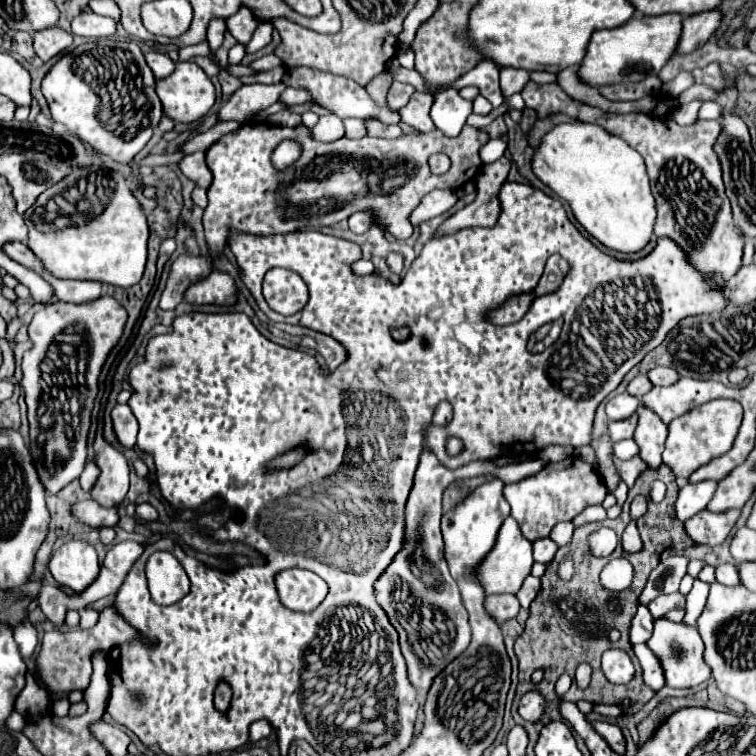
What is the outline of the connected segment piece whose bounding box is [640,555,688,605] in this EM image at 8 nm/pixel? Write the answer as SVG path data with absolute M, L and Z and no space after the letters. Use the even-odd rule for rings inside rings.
M666 557L658 563L658 567L650 573L648 583L640 595L640 603L648 605L652 599L656 599L658 595L668 595L668 593L676 593L680 587L682 577L686 575L686 565L688 559L686 557Z

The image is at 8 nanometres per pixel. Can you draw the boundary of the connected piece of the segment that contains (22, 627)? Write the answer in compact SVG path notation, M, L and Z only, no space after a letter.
M30 621L18 623L14 627L14 635L16 635L16 643L20 647L20 653L22 653L24 661L30 663L34 659L34 651L36 651L36 645L38 645L38 641L36 641L36 629L32 627Z

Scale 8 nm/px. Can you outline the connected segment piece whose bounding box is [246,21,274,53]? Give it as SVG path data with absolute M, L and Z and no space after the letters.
M260 21L258 27L256 27L256 31L254 31L254 35L252 35L252 41L246 45L248 53L256 53L256 51L260 51L264 45L268 45L270 39L272 39L272 29L274 29L274 27L272 27L270 21Z

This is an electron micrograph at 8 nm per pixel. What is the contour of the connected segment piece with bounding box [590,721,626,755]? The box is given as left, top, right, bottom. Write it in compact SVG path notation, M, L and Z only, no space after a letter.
M590 721L590 725L594 727L594 731L598 735L602 735L606 739L606 743L610 745L610 749L614 749L618 755L624 755L626 751L626 741L624 735L620 731L620 727L616 723L608 723L608 721Z

